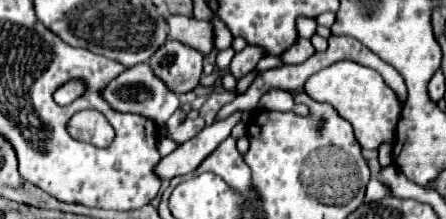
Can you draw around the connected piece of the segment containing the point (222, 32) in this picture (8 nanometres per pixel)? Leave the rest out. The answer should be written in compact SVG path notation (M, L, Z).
M212 17L210 19L210 25L212 25L212 31L214 31L214 45L216 49L228 49L232 45L232 33L228 31L228 27L222 23L220 17Z

